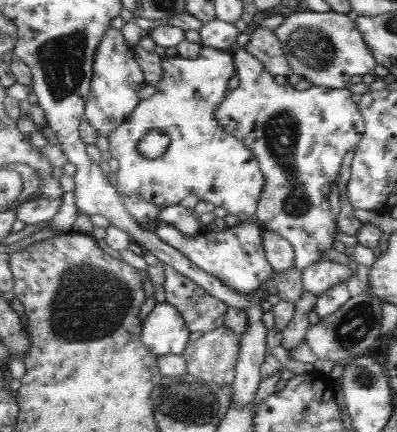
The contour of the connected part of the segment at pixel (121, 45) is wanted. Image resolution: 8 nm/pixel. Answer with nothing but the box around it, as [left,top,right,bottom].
[86,27,147,137]

